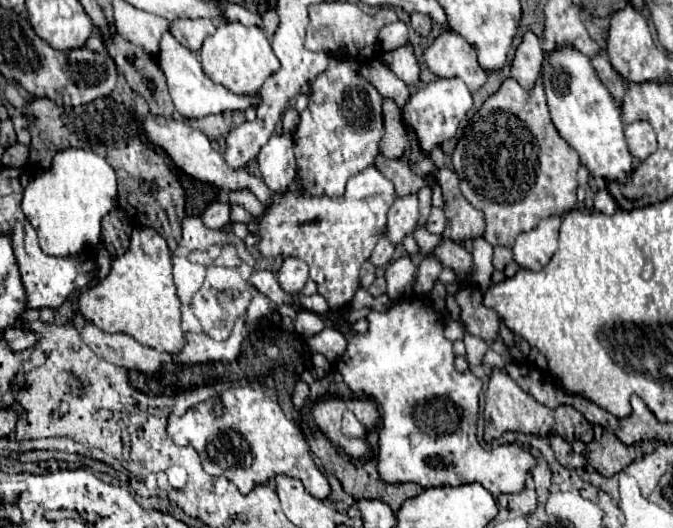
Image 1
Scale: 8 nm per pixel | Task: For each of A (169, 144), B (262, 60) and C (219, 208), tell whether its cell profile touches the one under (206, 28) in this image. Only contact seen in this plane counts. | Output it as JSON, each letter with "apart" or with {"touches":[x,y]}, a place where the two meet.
{"A":"apart","B":{"touches":[206,37]},"C":"apart"}

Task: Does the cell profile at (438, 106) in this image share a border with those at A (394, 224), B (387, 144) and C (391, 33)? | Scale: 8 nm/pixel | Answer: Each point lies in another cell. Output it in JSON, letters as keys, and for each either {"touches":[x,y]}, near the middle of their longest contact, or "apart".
{"A":"apart","B":{"touches":[403,118]},"C":"apart"}

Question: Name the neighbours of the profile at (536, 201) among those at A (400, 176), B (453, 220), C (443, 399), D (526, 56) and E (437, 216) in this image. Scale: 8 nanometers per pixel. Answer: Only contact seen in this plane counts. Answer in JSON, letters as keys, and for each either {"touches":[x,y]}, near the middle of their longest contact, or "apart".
{"A":"apart","B":{"touches":[468,200]},"C":"apart","D":{"touches":[525,87]},"E":"apart"}

